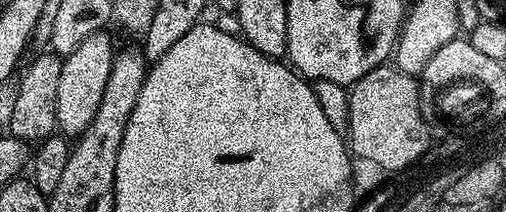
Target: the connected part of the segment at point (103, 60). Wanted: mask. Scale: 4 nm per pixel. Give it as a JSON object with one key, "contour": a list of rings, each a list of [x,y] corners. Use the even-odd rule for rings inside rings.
{"contour":[[[107,31],[90,34],[68,56],[63,57],[64,65],[58,81],[58,106],[56,107],[56,127],[65,137],[80,137],[94,121],[99,102],[102,101],[106,82],[109,81],[114,57],[112,40]]]}

